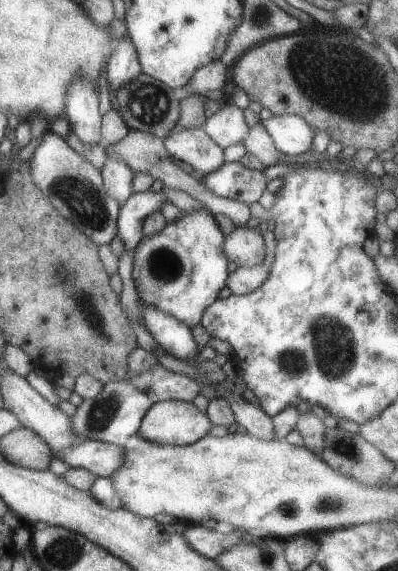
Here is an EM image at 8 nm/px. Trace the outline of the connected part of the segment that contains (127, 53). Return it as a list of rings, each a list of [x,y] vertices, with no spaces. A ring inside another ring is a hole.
[[[123,36],[117,41],[106,67],[108,83],[114,93],[143,72],[138,61],[137,51],[128,36]]]

